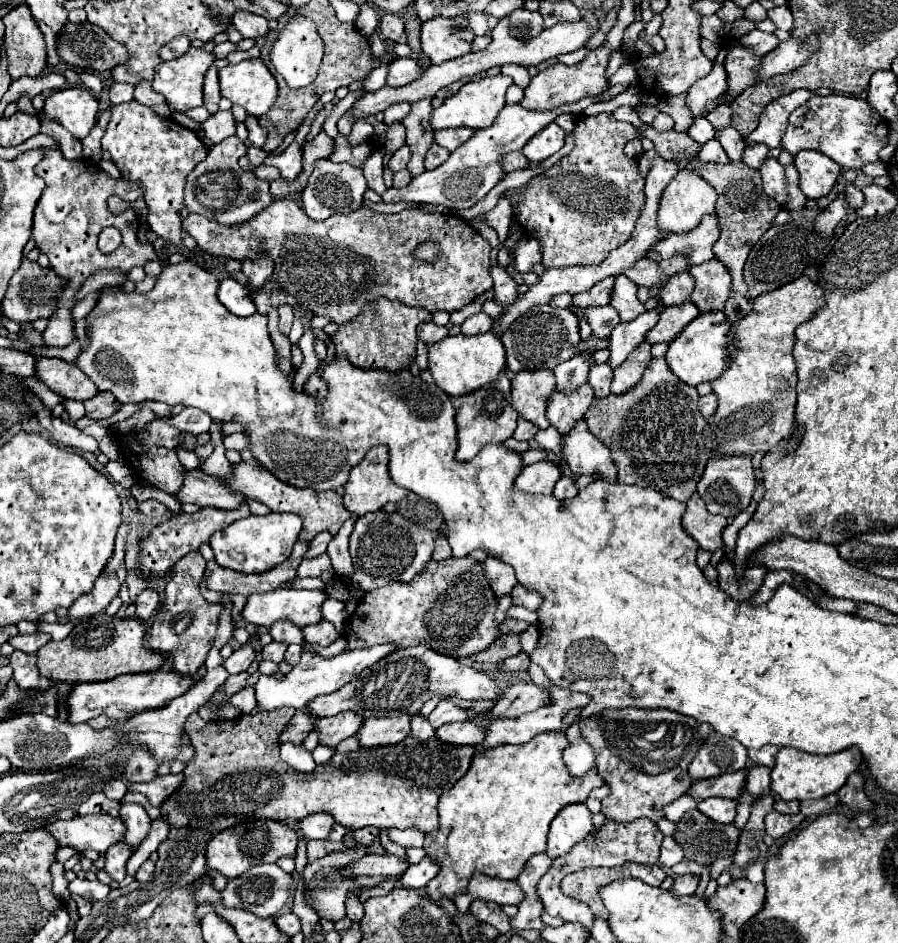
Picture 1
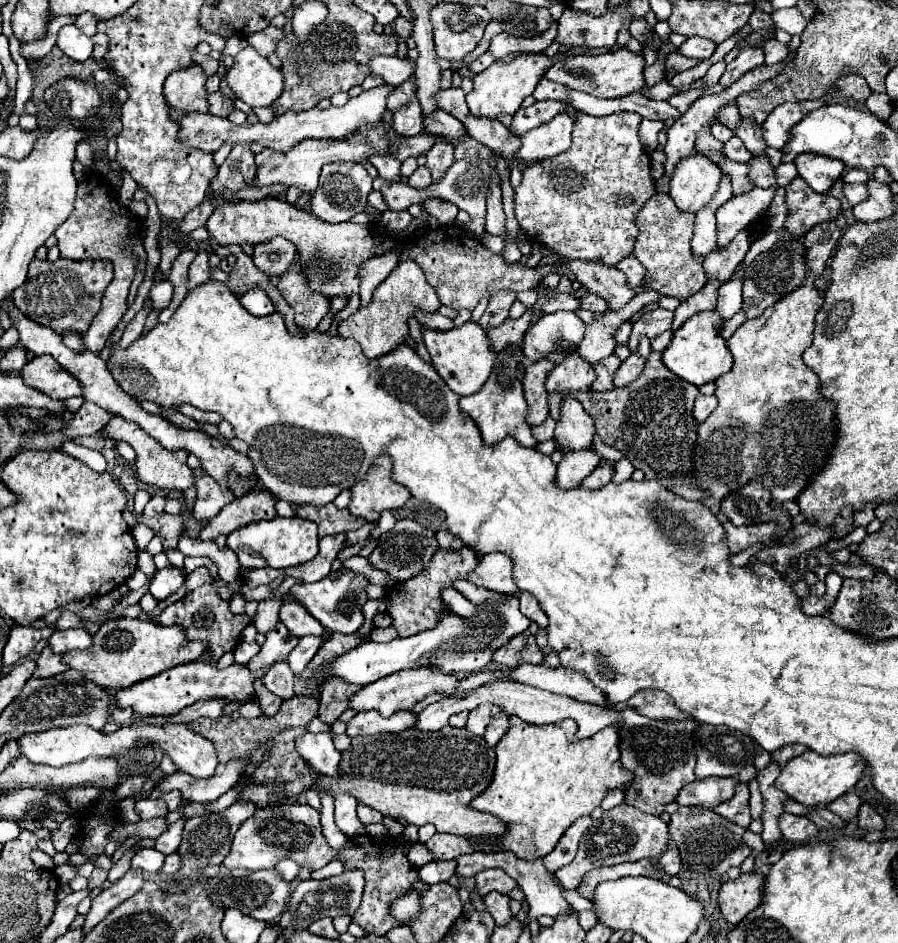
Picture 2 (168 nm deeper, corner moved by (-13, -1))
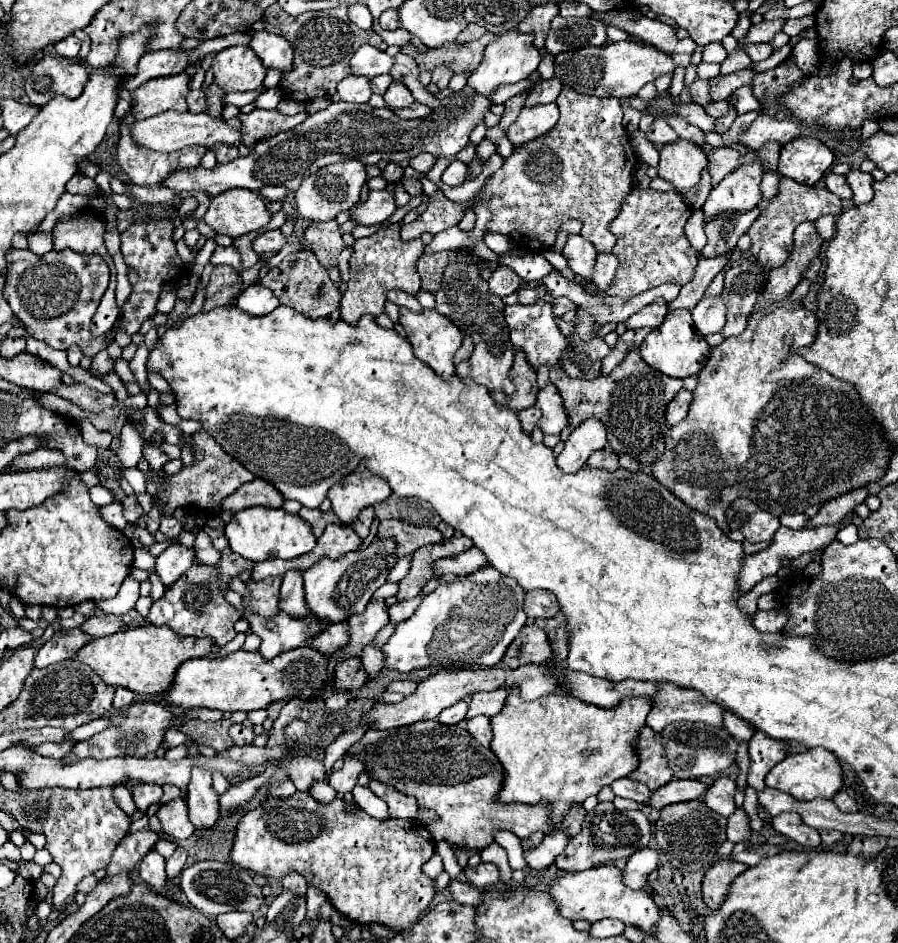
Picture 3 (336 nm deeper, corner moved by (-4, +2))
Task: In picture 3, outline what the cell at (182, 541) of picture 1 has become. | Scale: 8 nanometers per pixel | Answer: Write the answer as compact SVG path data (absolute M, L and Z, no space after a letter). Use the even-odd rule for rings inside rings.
M255 478L249 484L243 484L233 496L227 496L221 502L221 512L239 512L251 506L265 506L265 508L281 508L283 496L265 480Z

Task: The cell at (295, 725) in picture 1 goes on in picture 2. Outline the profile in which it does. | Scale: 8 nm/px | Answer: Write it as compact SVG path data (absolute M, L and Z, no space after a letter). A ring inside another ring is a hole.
M328 679L326 685L322 685L320 691L320 711L318 717L326 723L336 721L348 707L346 703L350 703L350 695L356 695L362 687L350 687L350 683L346 683L344 679Z

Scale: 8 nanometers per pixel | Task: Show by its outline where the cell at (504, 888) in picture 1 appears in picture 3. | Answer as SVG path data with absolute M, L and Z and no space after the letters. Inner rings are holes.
M481 862L477 868L465 870L465 880L477 888L489 888L499 882L499 870L495 864Z

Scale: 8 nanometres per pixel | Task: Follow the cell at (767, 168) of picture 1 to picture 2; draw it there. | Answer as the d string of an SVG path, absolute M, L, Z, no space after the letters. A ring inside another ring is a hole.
M764 155L752 157L748 161L748 167L750 167L750 181L756 187L770 187L770 185L778 187L776 177L774 177L774 167L770 167L768 157L764 157Z

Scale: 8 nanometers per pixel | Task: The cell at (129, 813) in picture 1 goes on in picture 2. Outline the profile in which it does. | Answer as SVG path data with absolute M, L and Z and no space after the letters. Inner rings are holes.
M138 799L136 801L136 813L142 819L154 819L154 817L164 817L168 813L166 809L166 801L164 799Z

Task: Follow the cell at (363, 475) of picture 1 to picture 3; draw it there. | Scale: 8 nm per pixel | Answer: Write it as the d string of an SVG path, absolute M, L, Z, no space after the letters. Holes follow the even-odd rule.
M361 462L355 472L329 490L327 498L331 500L331 508L343 524L353 524L363 508L375 506L391 494L389 484L365 468L365 462Z

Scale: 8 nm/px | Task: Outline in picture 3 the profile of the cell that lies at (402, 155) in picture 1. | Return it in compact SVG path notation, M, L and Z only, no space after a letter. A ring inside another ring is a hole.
M389 162L387 168L383 170L383 178L389 180L389 182L397 182L403 178L403 166L401 164L395 164L395 162Z

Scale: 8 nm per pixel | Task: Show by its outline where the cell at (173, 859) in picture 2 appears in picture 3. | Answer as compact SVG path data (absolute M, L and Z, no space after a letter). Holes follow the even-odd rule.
M177 848L173 852L173 856L167 858L165 864L167 864L167 878L169 880L173 880L173 878L177 878L181 874L181 870L185 866L185 860L187 860L187 852L183 848Z

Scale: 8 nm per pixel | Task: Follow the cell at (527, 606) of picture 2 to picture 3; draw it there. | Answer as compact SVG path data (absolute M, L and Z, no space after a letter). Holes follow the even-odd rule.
M531 590L531 592L525 592L523 612L531 618L553 618L559 612L559 608L557 608L557 600L551 592Z

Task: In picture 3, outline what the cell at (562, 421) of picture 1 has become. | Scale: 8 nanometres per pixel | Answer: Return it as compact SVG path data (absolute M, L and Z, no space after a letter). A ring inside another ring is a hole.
M539 300L533 306L505 306L505 320L511 330L511 342L527 354L527 362L533 366L533 370L539 370L541 366L561 368L561 358L569 346L569 338L559 330L551 304Z

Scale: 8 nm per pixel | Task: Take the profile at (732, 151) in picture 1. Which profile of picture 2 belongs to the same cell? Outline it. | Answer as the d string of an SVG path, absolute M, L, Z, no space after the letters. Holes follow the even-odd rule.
M726 105L726 107L722 107L722 111L718 111L718 123L724 123L732 131L736 129L738 121L740 121L740 113L738 113L736 105Z

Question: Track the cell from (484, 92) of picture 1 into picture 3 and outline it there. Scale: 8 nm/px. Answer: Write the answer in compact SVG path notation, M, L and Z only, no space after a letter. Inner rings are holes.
M517 30L509 32L509 34L501 34L497 40L493 40L485 52L483 52L483 60L481 64L471 72L467 84L481 96L485 98L493 98L495 90L501 84L515 84L523 78L527 78L531 72L537 70L541 62L541 52L533 46L533 34L519 34Z

